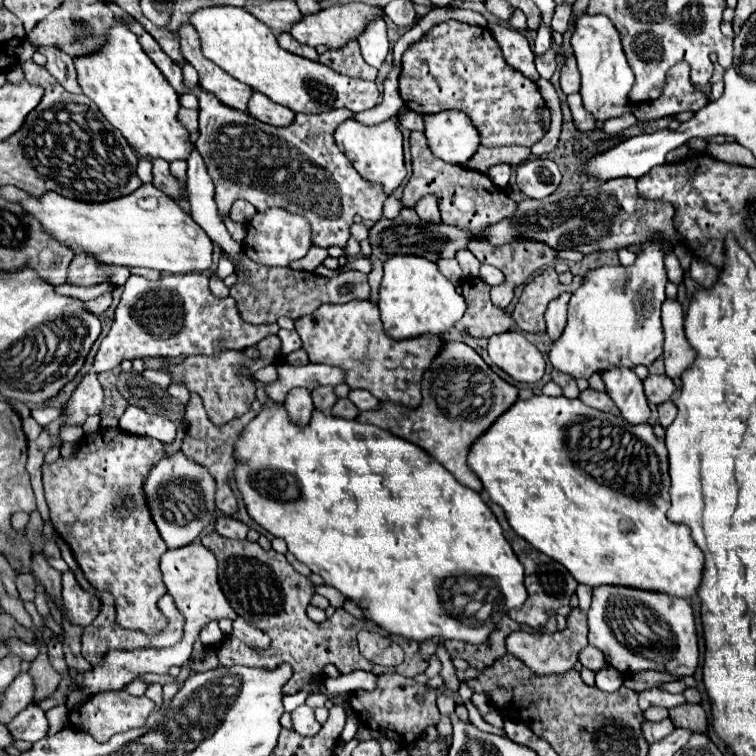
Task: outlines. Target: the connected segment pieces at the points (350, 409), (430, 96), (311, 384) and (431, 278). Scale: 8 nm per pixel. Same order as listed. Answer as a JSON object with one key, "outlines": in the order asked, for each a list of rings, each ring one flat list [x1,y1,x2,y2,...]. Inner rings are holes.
{"outlines":[[[338,399,336,401,336,405,332,407,332,411,330,411,334,417,342,417,342,419,354,419,356,417,356,413,360,413,358,409,356,409,356,405,352,403,352,401,348,401,348,399]],[[444,21,434,25,420,41,412,43,402,57,400,97,404,105,420,115,458,109,466,113,480,133,484,147,526,145,542,139,538,109,544,105,534,81,512,69,492,35,482,27,462,21]],[[284,359,278,363,278,381,272,385,266,385,268,397,272,397,276,403,282,403,286,393,294,387,306,387,316,389,318,385,338,385,344,383,344,375,340,369,332,369,332,365,302,365,294,367,288,365]],[[396,255,384,263,384,277,378,289,378,307,380,307,380,319,384,325,384,331,392,339,420,337,426,333,432,333,432,335,444,333,450,327,454,327,454,323,460,321,460,317,464,317,466,313,466,301,456,291,456,287,436,269,432,261,416,255]]]}

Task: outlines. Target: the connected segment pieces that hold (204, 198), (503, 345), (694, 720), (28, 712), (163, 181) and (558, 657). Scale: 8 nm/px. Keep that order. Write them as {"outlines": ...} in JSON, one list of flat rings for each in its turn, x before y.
{"outlines":[[[192,149,190,157,188,157,186,189,188,189,188,195,190,195,192,219,230,257,238,257,238,253,242,251,242,245,232,241,232,237,226,231,222,219,218,217,218,209,216,209,216,203,214,203,214,185,212,185,212,179,208,177,208,173,206,173,206,165,204,165,198,149]],[[516,331,492,335,488,341,488,355,494,365,522,383,536,383,546,369,542,353]],[[684,703,684,705,678,705,678,707,672,707,670,709,670,719,676,727,694,727,696,733,704,733,704,725,708,723,708,717,706,717,706,711,702,705,692,705,692,703]],[[32,703,26,709,22,709,8,723,8,729,10,729,10,733,16,739,24,739,24,741,36,743,42,737,46,737,46,733,48,733,48,719,46,719,44,711,36,703]],[[146,157,146,159,152,163,152,175,154,175,152,183,160,191,164,191,166,195,174,195,176,197,180,187,176,185,176,181,174,181,174,177,172,177,172,173,168,169,168,161,164,161,164,159,152,159,152,157]],[[574,607,570,615,566,617,566,629,558,633,526,633,526,631,514,631,510,633,508,639,508,651,522,659,536,675,552,675,552,673,566,673,578,663,578,653,588,645,588,627,586,627,586,613,580,607]]]}

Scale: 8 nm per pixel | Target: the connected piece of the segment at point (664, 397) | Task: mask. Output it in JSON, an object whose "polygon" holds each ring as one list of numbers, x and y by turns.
{"polygon":[[648,375,644,379,644,393,646,393,648,401,654,405,670,401,674,391,676,391,676,387,668,375]]}

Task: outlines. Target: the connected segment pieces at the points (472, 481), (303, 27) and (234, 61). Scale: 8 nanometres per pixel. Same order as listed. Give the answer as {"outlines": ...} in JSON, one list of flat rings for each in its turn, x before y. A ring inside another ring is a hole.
{"outlines":[[[444,341,432,365,424,371,422,403,416,409,396,403,380,403,374,411,362,411,356,421,376,425,410,443,416,443,452,475,456,475,462,485,482,491,480,479,468,469,468,449,472,441,476,441,476,437,480,437,480,433,484,433,516,399,518,389,498,377,472,347,458,341]],[[350,1,350,3,342,3,342,5,330,5,326,9,320,9,318,13,312,15,304,15,304,21,298,21,296,25,292,25,292,29,288,31,296,41,306,43,310,47,318,47,318,45,326,45,330,49,334,47,342,47,348,39,356,39,362,29,366,27,366,23,370,19,374,19,378,15,378,9,364,5,360,1]],[[204,7,192,13,192,27,200,37,202,53,234,79,268,95,274,103,290,107,294,113,322,113,334,107,346,107,352,113,372,109,378,103,378,87,372,81,352,79,282,49,268,25,258,21,242,7]]]}

